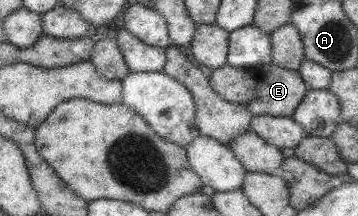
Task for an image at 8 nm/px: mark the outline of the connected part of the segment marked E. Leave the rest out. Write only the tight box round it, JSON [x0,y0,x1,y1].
[245,63,308,117]

